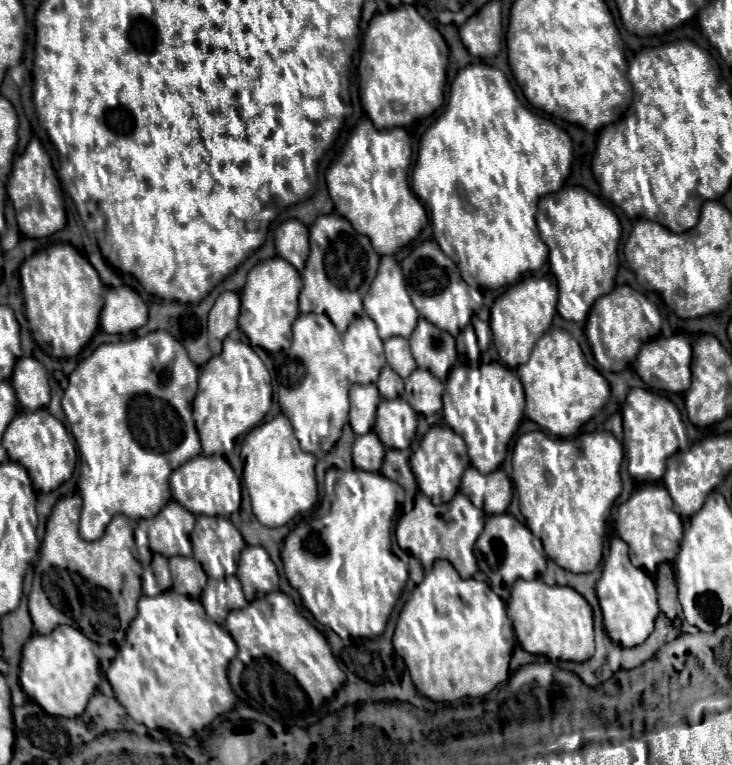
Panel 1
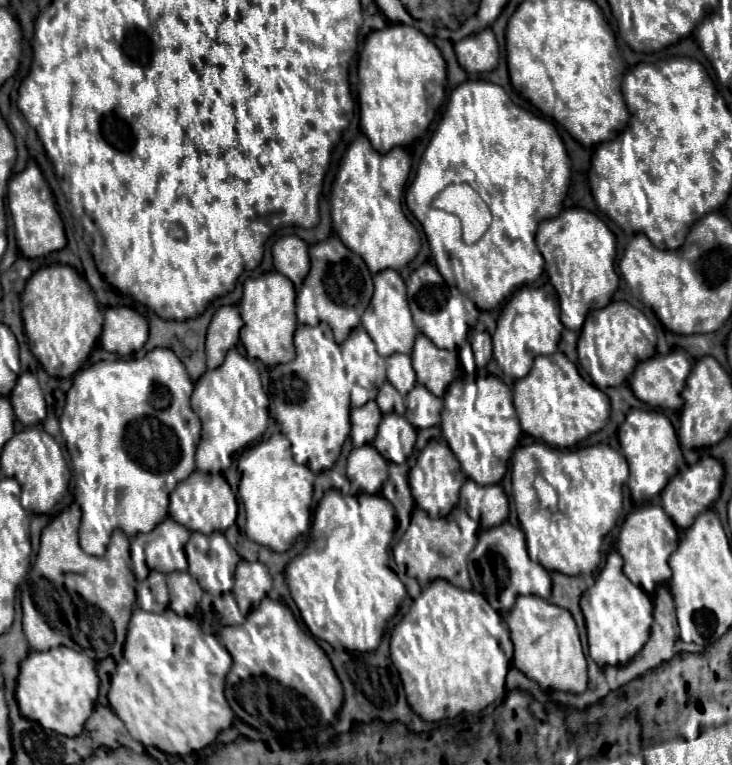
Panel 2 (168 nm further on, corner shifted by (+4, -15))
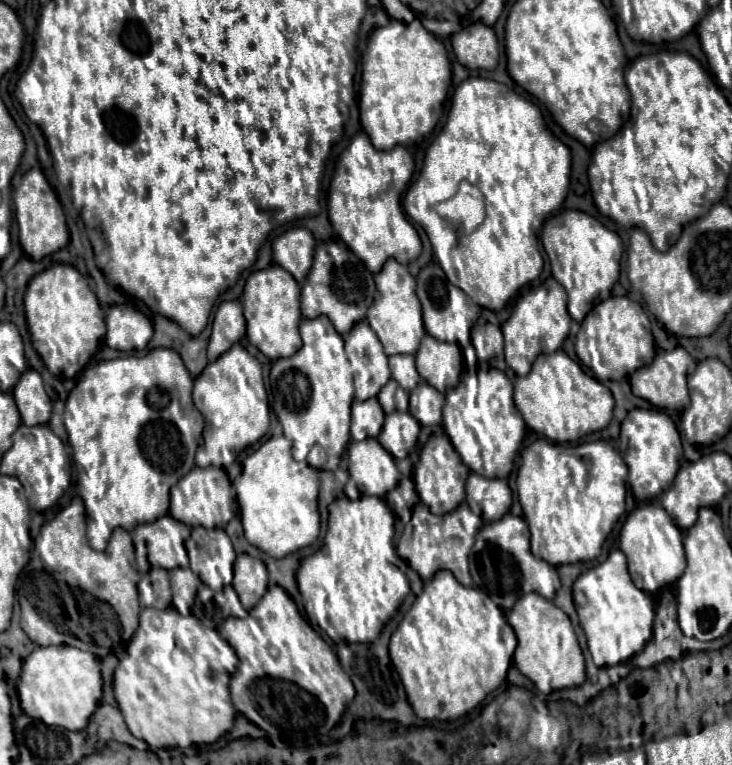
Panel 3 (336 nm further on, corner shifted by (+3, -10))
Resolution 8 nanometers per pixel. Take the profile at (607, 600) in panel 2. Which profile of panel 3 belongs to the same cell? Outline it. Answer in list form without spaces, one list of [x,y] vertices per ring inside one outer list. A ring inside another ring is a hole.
[[[611,550],[609,558],[605,562],[601,562],[599,566],[591,568],[589,572],[581,574],[575,580],[573,602],[575,602],[581,626],[585,630],[587,646],[589,646],[589,652],[593,656],[595,666],[613,666],[613,664],[619,664],[619,662],[627,662],[633,654],[641,652],[651,638],[653,616],[655,616],[653,598],[647,592],[635,588],[635,584],[631,582],[631,576],[627,572],[627,558],[625,558],[625,554],[621,554],[621,550]]]

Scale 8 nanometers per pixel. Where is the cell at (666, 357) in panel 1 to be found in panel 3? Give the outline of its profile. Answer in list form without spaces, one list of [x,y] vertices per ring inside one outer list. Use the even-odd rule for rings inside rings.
[[[677,346],[671,351],[659,349],[656,353],[655,360],[649,366],[643,366],[641,370],[635,370],[631,374],[631,388],[633,394],[639,398],[649,400],[653,406],[667,408],[667,410],[683,410],[689,406],[689,390],[687,390],[687,376],[696,368],[696,362],[687,350]]]

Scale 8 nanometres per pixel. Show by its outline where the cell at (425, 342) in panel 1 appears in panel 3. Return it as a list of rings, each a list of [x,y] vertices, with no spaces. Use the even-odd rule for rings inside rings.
[[[425,334],[415,354],[417,372],[441,394],[459,384],[461,350],[453,350],[453,346],[457,344],[439,342],[437,338]]]

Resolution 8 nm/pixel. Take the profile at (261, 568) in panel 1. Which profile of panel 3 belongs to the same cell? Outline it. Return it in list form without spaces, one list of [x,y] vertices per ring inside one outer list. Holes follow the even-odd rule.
[[[239,554],[233,566],[233,588],[245,610],[251,610],[267,592],[267,568],[259,558]]]

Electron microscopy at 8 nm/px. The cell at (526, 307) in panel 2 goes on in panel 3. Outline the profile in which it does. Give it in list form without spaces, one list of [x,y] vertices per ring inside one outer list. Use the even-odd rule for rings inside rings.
[[[548,278],[539,287],[527,290],[523,296],[517,298],[513,314],[501,326],[507,366],[517,376],[526,376],[537,354],[555,352],[561,348],[563,340],[569,334],[569,326],[571,326],[571,318],[567,314],[567,294],[559,282],[554,278]]]

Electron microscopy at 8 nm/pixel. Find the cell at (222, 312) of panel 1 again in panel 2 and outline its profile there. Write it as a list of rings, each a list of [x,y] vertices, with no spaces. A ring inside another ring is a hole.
[[[220,307],[214,317],[212,323],[208,327],[208,335],[206,335],[206,361],[208,361],[208,369],[216,369],[224,363],[226,353],[238,343],[238,333],[242,327],[242,319],[240,319],[240,311],[238,307]]]

